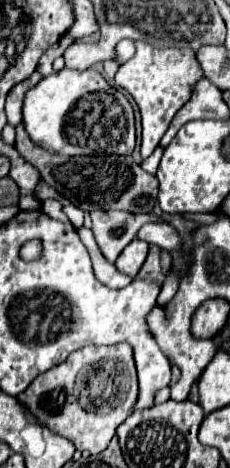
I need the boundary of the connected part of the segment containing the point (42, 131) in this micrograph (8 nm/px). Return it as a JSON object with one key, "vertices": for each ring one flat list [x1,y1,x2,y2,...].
{"vertices":[[62,68,60,72,42,78,30,94,26,94,26,104,22,108,24,126,30,134,32,142,62,156,92,156,92,154,132,154,136,146,136,126,134,126,134,110,122,90,110,86,100,72,94,68,88,70,70,70]]}

